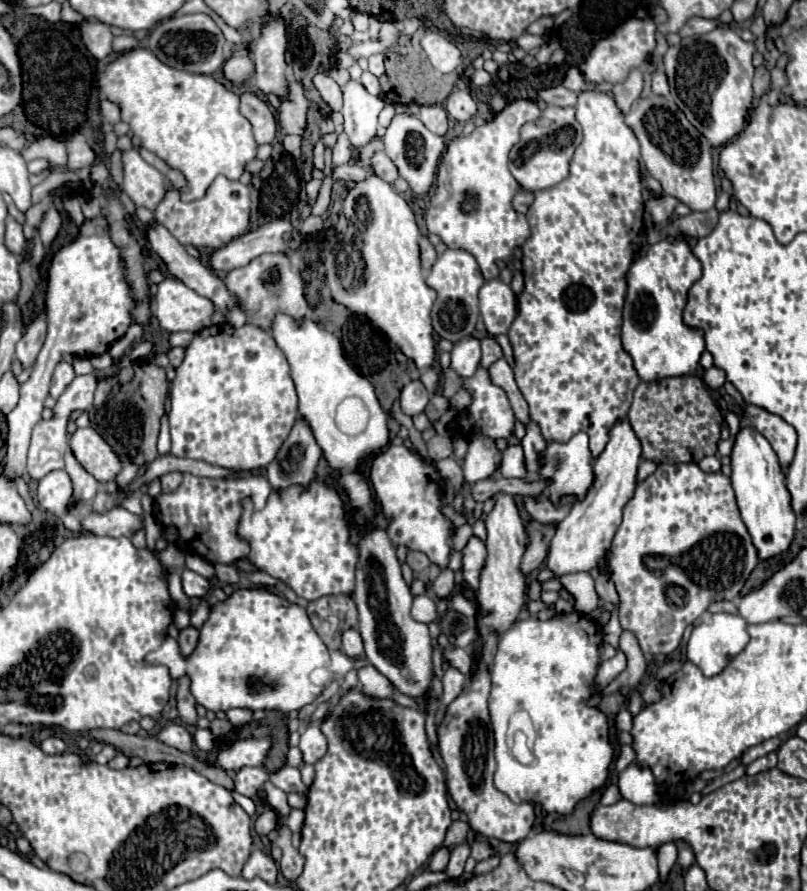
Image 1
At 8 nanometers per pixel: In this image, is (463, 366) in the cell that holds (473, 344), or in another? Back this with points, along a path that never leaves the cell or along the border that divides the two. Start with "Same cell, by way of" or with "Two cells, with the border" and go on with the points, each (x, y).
Same cell, by way of (463, 354)

